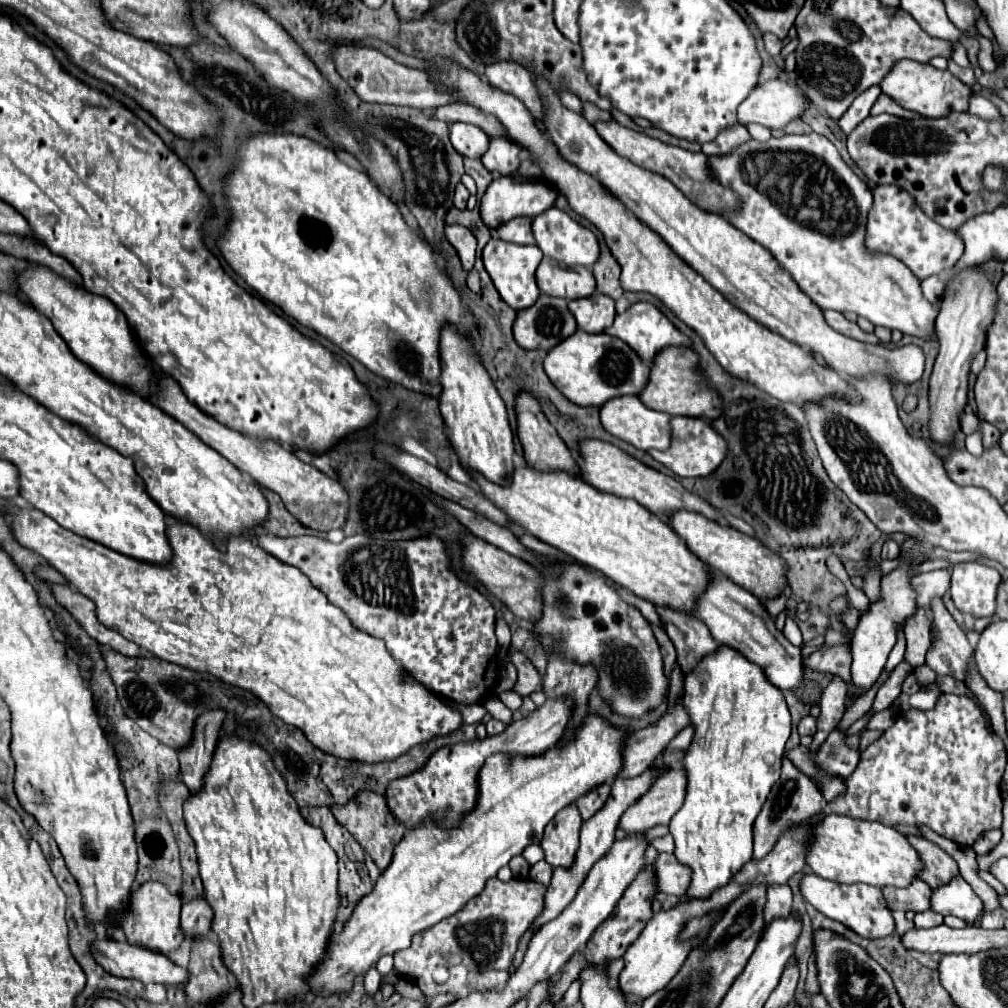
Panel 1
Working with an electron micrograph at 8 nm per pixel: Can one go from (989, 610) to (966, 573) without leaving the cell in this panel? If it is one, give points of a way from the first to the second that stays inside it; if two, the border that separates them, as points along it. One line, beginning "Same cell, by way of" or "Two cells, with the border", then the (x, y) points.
Same cell, by way of (987, 594)

